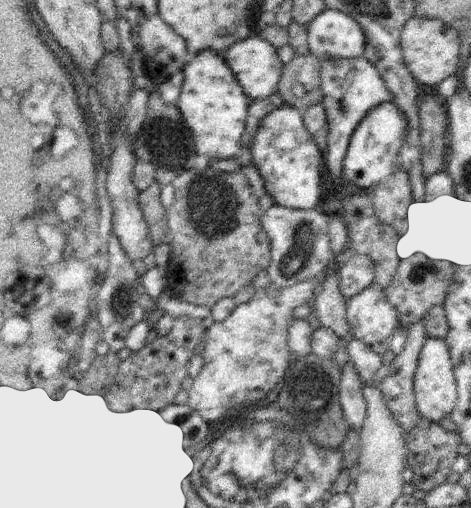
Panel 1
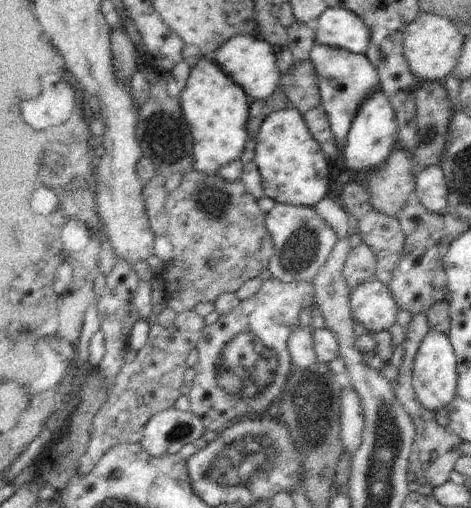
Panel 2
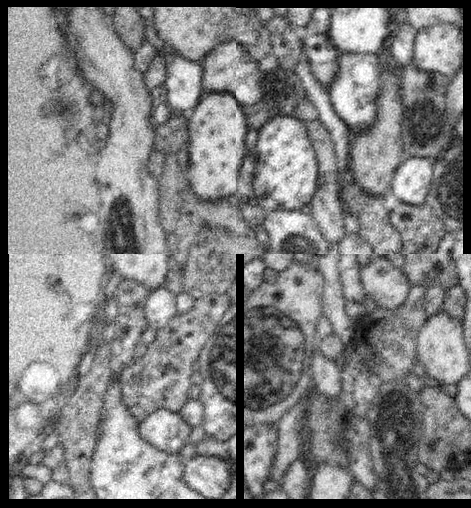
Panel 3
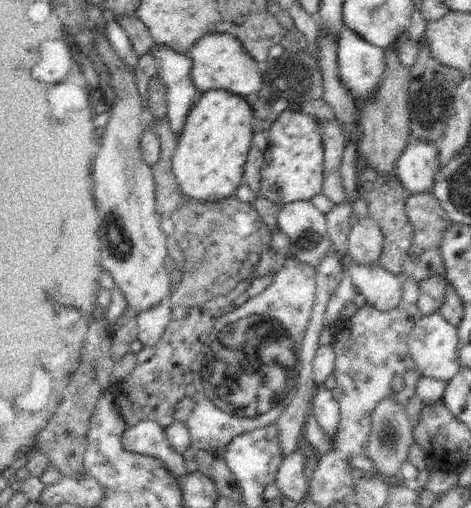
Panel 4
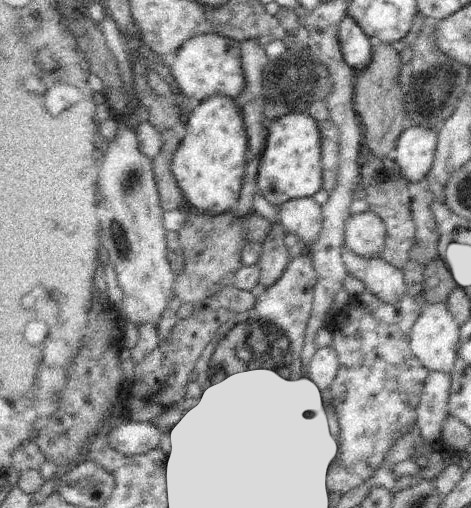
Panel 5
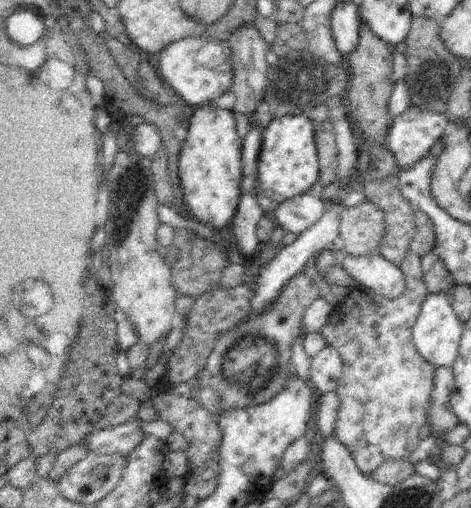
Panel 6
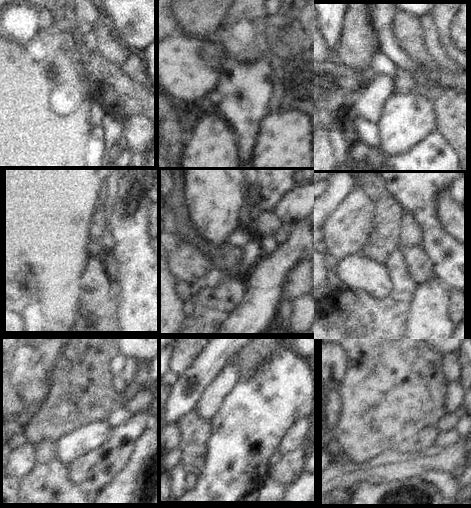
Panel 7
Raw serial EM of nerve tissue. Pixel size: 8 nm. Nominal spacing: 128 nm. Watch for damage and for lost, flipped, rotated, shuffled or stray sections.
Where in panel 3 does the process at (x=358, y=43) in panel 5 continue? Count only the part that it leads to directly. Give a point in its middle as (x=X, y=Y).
(x=354, y=93)

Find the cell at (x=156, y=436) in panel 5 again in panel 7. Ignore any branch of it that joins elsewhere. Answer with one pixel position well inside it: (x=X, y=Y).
(x=69, y=448)

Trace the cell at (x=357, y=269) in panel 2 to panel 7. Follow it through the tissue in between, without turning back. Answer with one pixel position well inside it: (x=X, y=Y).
(x=348, y=230)

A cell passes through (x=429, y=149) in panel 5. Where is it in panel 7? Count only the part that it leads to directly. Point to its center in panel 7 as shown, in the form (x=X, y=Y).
(x=406, y=119)

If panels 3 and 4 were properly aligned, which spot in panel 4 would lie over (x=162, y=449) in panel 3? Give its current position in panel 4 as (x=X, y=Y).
(x=154, y=459)

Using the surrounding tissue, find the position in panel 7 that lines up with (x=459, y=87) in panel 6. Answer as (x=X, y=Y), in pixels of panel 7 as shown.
(x=454, y=91)

